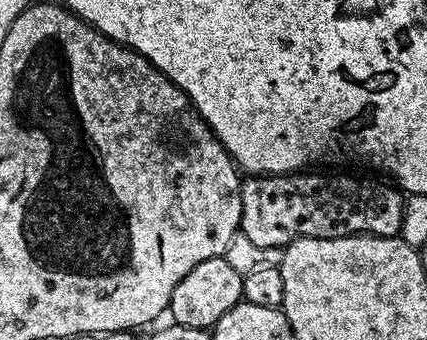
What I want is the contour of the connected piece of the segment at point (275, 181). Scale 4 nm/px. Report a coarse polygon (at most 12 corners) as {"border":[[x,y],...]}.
{"border":[[351,174],[242,179],[239,229],[398,238],[405,198]]}

